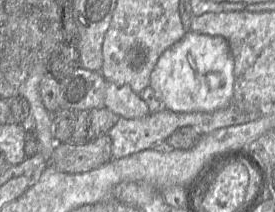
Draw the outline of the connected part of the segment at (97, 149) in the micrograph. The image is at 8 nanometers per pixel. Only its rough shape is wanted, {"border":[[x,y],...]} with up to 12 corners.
{"border":[[103,135],[56,143],[47,166],[81,174],[112,159]]}

